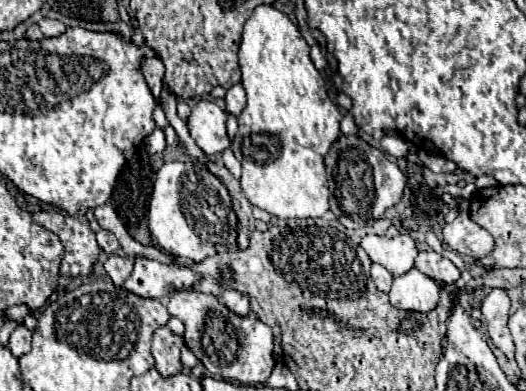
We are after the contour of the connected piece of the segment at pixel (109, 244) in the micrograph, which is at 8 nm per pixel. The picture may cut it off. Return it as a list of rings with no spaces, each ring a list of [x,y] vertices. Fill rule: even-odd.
[[[105,229],[97,233],[97,243],[99,243],[99,247],[101,247],[107,255],[117,253],[117,249],[119,249],[119,241],[115,239],[115,235],[113,235],[111,231],[105,231]]]

